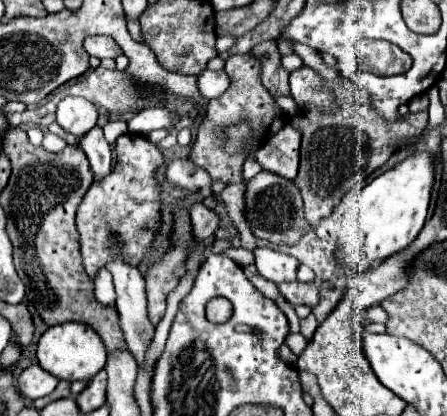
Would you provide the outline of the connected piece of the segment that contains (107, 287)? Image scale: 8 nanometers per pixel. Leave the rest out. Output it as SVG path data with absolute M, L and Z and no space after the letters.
M99 270L97 278L95 278L95 296L103 306L115 306L117 296L115 296L111 274L107 270Z

